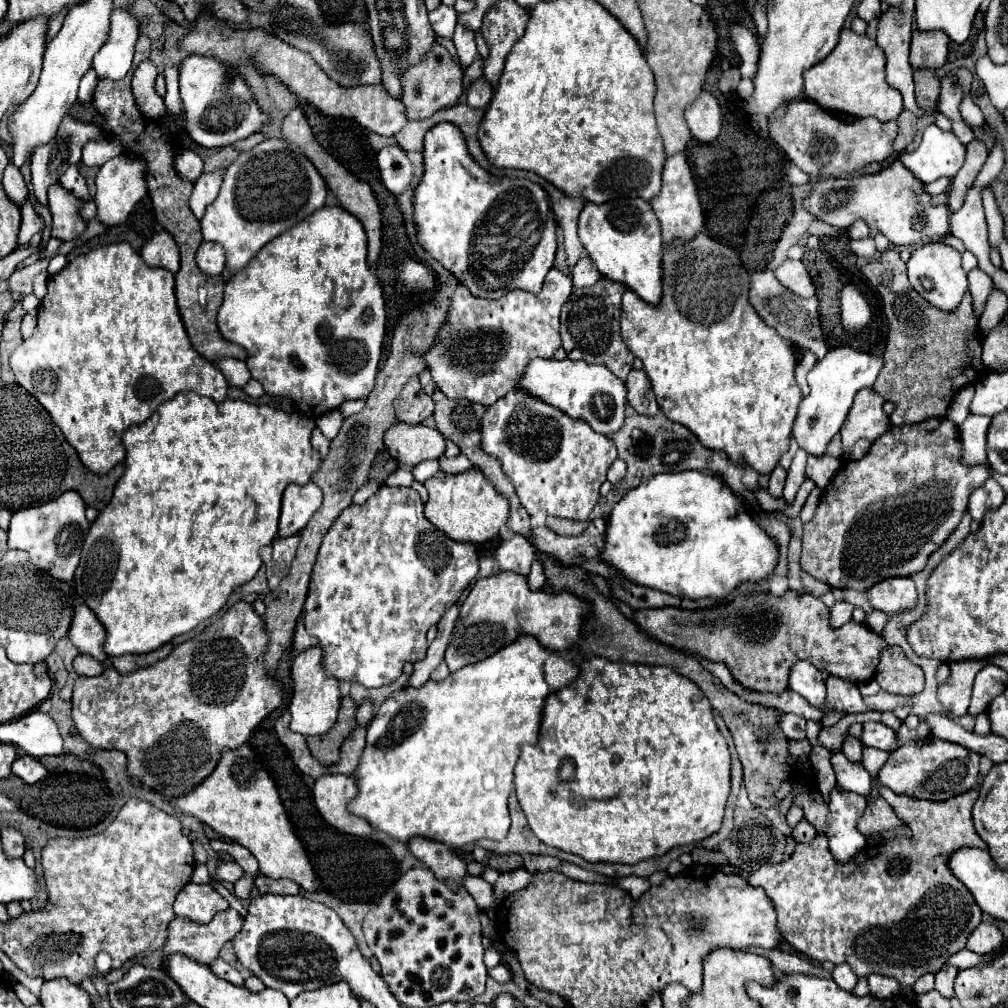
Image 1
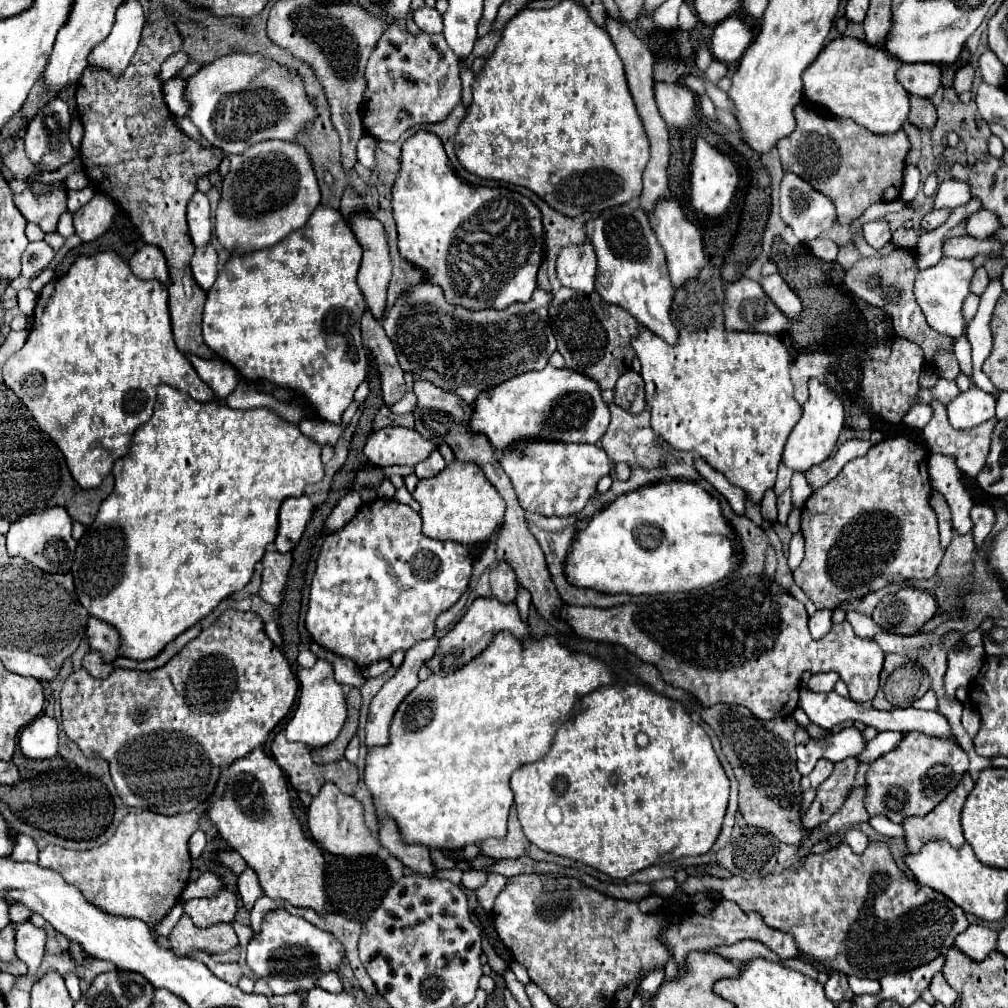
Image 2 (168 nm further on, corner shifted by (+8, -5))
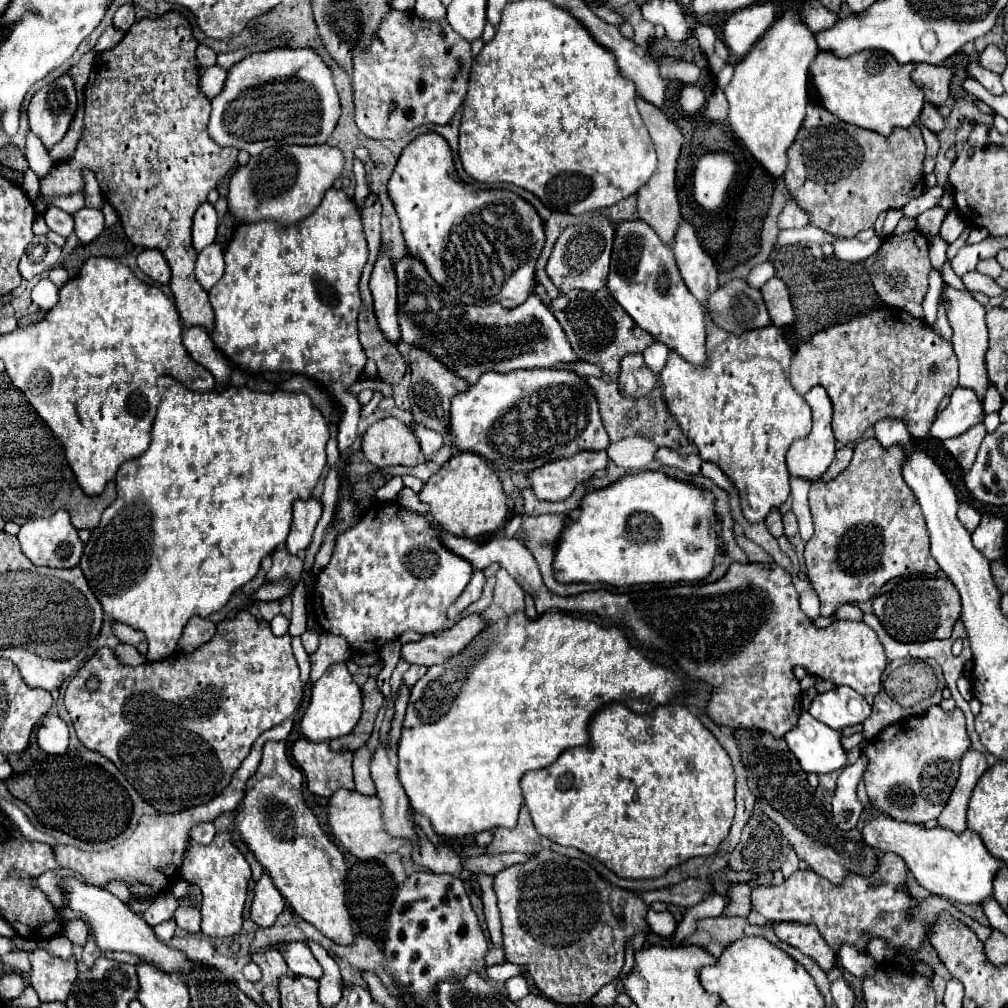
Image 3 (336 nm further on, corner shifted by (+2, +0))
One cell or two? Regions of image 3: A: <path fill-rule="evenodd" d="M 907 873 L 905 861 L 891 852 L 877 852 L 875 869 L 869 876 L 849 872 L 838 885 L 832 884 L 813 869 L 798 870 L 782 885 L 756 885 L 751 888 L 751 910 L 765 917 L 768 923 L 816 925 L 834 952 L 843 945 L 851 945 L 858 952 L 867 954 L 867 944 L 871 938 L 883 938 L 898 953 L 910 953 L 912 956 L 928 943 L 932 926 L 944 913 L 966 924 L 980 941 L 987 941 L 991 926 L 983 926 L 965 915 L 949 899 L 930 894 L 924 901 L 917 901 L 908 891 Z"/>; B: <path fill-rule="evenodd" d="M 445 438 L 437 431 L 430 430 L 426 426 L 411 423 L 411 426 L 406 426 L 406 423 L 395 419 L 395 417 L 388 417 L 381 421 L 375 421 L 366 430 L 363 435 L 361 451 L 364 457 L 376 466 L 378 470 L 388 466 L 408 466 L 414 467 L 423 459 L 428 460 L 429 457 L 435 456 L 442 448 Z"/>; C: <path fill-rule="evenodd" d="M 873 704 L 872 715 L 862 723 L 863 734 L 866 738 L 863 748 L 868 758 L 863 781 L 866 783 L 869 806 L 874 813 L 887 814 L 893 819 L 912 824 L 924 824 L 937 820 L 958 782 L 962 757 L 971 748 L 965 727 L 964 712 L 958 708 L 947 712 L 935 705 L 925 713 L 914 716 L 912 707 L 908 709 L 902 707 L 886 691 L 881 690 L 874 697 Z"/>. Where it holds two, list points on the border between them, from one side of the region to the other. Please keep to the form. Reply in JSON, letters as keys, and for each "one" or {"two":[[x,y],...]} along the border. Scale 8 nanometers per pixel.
{"A":"one","B":{"two":[[411,426],[411,431],[420,446],[422,459]]},"C":{"two":[[913,716],[902,717],[865,743]]}}

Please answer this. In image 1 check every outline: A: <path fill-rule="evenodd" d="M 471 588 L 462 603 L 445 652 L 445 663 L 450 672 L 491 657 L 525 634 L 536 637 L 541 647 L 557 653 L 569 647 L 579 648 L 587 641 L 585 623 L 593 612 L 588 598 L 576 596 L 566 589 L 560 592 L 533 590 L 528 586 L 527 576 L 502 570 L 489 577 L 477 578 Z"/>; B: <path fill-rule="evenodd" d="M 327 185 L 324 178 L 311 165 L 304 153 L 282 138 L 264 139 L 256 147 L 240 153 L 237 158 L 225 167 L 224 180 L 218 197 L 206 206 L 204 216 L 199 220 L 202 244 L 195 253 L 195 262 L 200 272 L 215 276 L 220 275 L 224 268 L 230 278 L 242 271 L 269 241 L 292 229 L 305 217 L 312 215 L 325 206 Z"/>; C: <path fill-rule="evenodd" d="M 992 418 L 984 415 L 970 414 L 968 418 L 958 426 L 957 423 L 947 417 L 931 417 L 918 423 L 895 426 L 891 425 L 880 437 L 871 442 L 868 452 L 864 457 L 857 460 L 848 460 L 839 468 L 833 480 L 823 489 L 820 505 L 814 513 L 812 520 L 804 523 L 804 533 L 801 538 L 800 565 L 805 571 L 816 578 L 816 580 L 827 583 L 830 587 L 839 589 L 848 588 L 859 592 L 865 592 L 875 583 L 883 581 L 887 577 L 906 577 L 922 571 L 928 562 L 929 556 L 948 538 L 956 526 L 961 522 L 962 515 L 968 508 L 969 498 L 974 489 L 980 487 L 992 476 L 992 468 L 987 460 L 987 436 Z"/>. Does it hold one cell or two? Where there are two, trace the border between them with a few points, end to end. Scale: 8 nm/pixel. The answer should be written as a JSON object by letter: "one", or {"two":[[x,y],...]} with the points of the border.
{"A":"one","B":{"two":[[203,240],[214,241],[223,249],[225,267]]},"C":{"two":[[959,426],[958,432],[962,446],[962,459],[969,464],[987,461]]}}

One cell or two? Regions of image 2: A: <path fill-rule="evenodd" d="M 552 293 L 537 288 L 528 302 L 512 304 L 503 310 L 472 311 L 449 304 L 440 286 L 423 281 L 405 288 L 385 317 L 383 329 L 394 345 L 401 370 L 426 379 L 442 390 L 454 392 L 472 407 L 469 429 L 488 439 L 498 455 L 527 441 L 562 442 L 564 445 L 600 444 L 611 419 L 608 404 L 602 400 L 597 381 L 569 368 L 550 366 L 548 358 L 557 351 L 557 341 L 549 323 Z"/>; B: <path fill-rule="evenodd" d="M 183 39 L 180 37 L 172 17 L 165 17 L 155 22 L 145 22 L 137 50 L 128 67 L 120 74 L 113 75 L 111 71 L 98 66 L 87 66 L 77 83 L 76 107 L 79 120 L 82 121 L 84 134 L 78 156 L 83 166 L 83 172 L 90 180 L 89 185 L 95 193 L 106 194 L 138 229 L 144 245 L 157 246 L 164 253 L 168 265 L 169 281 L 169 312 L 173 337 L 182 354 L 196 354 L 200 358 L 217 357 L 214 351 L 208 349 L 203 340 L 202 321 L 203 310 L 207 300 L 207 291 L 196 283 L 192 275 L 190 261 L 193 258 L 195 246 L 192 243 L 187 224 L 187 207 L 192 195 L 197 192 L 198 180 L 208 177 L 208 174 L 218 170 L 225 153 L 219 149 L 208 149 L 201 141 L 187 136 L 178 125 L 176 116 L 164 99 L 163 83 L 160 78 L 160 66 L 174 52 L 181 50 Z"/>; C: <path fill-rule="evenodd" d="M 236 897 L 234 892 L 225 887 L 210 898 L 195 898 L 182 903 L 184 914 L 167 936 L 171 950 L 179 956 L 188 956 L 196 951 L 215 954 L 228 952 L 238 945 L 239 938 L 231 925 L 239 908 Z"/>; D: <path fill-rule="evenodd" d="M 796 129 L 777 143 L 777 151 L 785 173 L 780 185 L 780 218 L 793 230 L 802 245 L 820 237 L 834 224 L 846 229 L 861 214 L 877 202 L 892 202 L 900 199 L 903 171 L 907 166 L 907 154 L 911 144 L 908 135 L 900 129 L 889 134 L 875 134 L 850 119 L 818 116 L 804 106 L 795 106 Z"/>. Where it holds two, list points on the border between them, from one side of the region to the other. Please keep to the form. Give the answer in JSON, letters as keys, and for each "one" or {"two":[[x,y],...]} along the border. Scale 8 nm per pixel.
{"A":{"two":[[548,364],[542,369],[524,371],[495,385],[488,386],[475,397],[472,404]]},"B":"one","C":{"two":[[184,913],[201,928],[220,922],[230,924]]},"D":{"two":[[785,173],[795,173],[826,196],[834,207],[837,223]]}}

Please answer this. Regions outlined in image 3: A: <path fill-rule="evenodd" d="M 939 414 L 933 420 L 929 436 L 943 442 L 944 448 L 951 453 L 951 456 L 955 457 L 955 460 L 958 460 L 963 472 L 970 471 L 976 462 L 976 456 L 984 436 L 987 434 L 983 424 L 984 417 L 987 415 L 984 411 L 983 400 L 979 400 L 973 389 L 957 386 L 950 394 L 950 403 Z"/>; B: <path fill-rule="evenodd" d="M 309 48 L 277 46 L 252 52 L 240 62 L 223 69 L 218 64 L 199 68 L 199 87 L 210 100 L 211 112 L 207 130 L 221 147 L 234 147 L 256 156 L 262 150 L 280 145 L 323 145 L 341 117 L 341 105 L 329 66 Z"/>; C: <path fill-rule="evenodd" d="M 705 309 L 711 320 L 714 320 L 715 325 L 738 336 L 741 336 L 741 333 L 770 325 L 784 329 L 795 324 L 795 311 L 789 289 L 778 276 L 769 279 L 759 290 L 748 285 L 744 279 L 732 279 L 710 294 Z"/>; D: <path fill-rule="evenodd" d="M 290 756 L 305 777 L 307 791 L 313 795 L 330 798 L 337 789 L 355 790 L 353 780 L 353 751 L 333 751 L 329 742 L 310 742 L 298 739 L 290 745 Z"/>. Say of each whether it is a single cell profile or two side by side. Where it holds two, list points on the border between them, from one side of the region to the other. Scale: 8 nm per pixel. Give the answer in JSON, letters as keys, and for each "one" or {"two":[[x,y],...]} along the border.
{"A":{"two":[[982,423],[978,422],[963,432],[942,441]]},"B":{"two":[[227,69],[222,87],[211,100]]},"C":{"two":[[759,290],[766,307],[771,324]]},"D":"one"}

